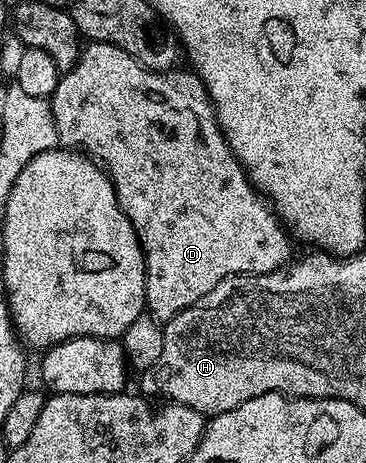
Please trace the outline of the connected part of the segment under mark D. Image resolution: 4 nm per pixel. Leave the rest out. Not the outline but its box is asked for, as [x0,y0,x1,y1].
[49,42,292,322]

